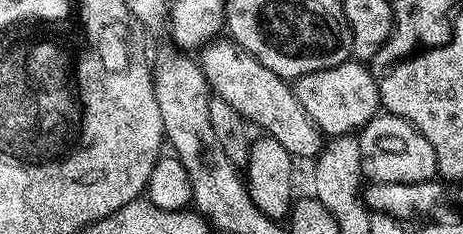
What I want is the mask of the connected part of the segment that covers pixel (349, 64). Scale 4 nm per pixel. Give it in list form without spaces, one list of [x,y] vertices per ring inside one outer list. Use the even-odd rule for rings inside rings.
[[[353,59],[297,78],[292,88],[300,107],[310,116],[310,122],[327,138],[345,137],[361,130],[380,109],[373,75],[365,64]]]

